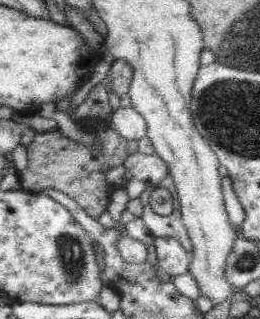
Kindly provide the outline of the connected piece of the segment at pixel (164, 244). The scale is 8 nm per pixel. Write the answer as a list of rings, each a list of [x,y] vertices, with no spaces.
[[[156,237],[156,247],[161,269],[168,272],[172,278],[188,273],[191,257],[178,239]]]

